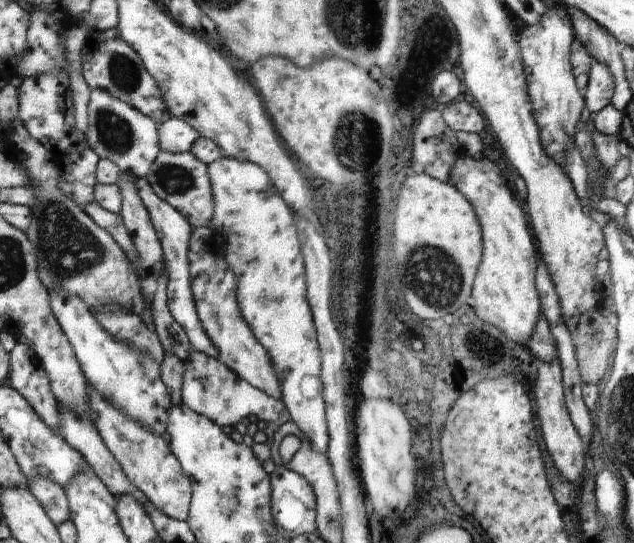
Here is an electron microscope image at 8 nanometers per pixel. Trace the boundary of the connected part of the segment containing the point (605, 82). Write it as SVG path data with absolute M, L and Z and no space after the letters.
M595 61L591 65L587 93L583 96L585 107L589 109L592 116L611 104L614 89L615 81L609 67Z

